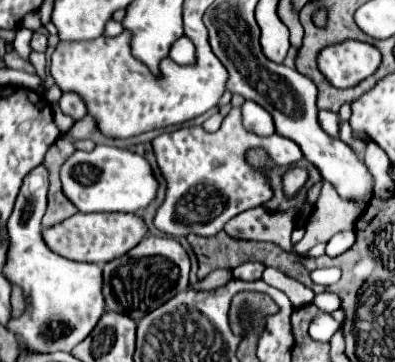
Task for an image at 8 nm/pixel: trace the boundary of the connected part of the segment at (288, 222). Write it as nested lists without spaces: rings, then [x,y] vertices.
[[[253,207],[239,213],[231,223],[227,223],[227,235],[235,239],[255,239],[271,241],[281,249],[291,249],[291,233],[295,229],[299,209],[291,207],[287,211],[267,211],[265,207]]]

